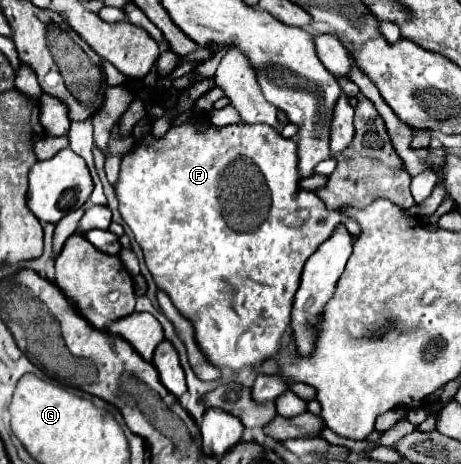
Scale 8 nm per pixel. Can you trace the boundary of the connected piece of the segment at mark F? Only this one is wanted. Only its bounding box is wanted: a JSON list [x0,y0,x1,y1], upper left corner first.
[116,117,360,371]

